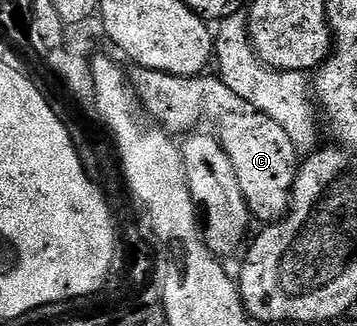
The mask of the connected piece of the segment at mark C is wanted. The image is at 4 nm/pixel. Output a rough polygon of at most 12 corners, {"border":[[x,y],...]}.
{"border":[[218,76],[134,78],[169,134],[217,122],[248,213],[288,213],[290,136]]}

